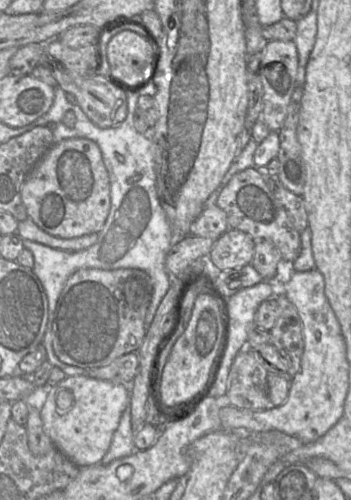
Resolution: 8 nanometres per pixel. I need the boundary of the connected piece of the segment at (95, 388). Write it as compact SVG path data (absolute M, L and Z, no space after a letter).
M84 374L66 376L51 386L40 415L44 430L54 447L82 468L100 463L129 403L129 385L95 379Z

